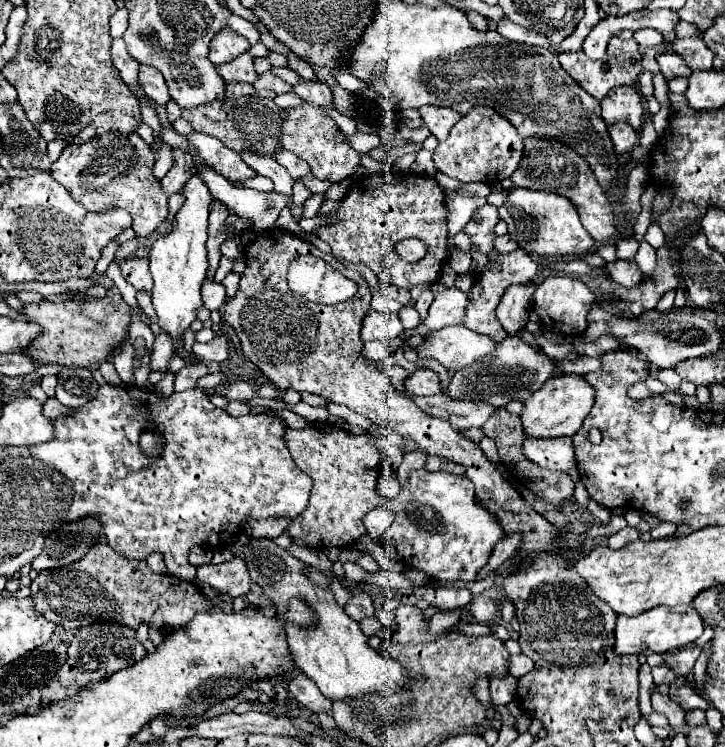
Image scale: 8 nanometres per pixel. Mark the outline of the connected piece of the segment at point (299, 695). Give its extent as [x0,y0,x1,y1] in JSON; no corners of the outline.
[289,674,331,712]

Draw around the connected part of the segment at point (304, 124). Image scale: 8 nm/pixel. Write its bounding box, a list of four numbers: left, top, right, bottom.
[281,104,359,182]

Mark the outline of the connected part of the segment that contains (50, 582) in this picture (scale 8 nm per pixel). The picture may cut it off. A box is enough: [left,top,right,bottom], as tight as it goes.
[31,544,231,636]

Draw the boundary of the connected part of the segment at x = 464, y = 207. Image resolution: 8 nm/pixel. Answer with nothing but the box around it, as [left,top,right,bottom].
[445,190,486,262]

